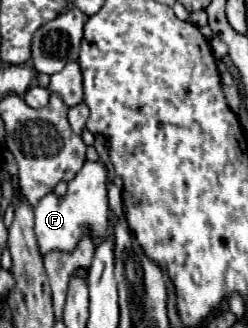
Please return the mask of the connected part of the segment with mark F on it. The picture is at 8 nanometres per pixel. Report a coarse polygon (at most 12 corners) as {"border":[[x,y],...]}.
{"border":[[86,161],[64,197],[34,207],[42,255],[106,235],[106,165]]}

